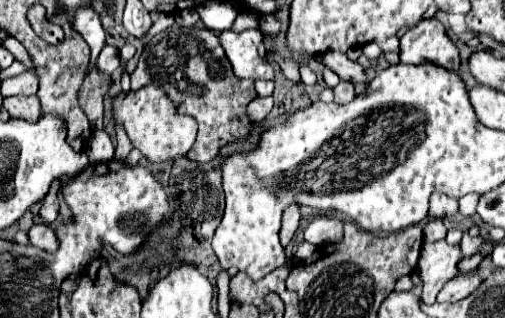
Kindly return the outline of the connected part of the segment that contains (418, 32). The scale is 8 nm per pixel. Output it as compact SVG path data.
M425 18L401 36L401 62L423 64L433 62L457 70L459 50L447 36L445 26L437 18Z

